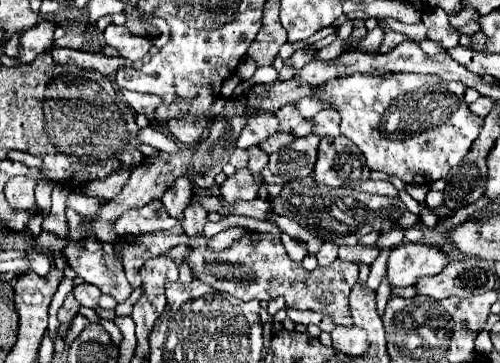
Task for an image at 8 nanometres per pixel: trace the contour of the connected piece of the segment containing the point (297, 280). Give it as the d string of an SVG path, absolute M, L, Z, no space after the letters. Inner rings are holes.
M199 206L185 208L181 226L189 238L187 246L191 252L185 262L189 264L193 278L245 302L269 302L277 296L283 296L289 308L321 312L329 316L337 326L353 326L349 314L349 292L357 284L359 262L347 262L337 258L331 266L317 266L313 272L309 272L301 266L301 262L293 262L287 256L279 238L275 238L273 234L259 232L243 234L237 242L233 242L231 248L225 250L225 254L217 254L215 250L207 248L207 236L203 234L203 208Z

